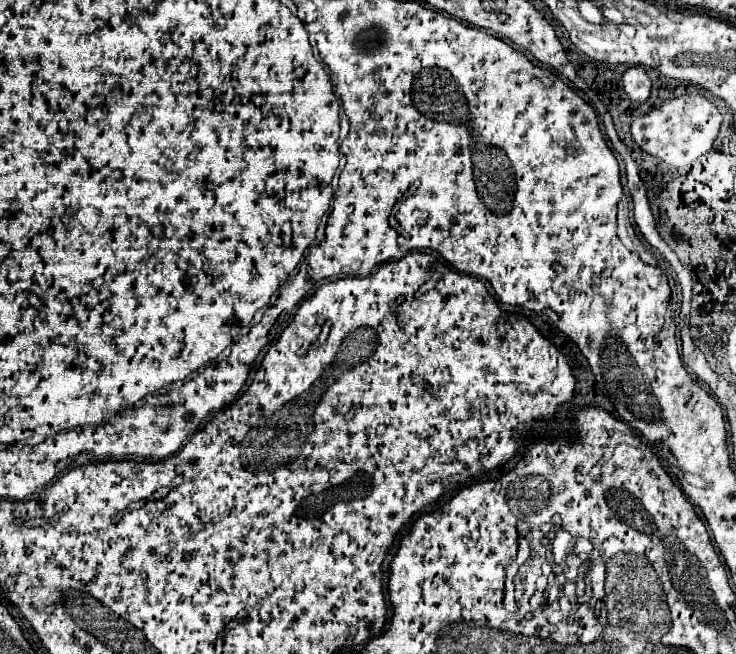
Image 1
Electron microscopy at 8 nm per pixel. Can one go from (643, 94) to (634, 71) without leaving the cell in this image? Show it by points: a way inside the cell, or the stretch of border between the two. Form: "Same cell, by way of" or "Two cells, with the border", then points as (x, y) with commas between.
Same cell, by way of (635, 92)

